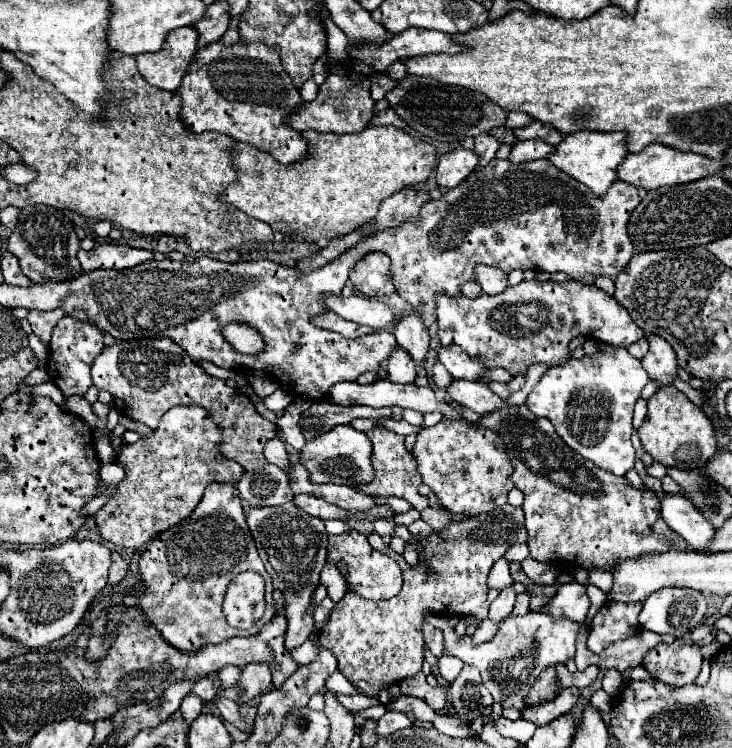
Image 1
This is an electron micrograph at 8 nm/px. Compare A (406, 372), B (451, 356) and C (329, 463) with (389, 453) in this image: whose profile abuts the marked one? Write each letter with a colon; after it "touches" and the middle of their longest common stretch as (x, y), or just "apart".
A: apart
B: apart
C: touches (370, 462)

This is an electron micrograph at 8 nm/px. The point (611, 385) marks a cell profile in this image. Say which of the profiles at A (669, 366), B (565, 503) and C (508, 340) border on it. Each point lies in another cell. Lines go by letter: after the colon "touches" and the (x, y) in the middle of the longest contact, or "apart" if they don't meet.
A: touches (645, 370)
B: touches (568, 445)
C: touches (560, 363)

